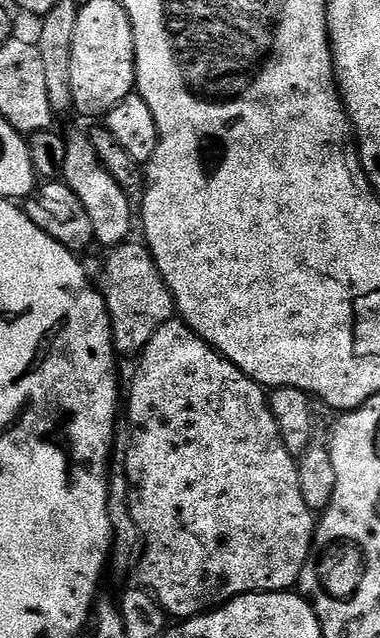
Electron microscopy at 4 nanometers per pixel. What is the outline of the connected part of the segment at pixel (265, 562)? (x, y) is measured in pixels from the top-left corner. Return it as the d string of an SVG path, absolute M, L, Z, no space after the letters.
M181 319L167 321L144 347L137 357L139 366L131 381L131 398L126 398L125 413L131 416L135 430L131 433L131 446L127 449L127 504L143 537L143 558L139 560L138 576L143 576L142 584L147 592L154 595L168 615L175 619L186 619L204 614L227 604L235 597L247 593L281 593L298 586L299 576L311 554L311 544L315 542L317 517L305 503L301 495L299 466L296 458L285 447L277 419L271 410L269 393L249 375L245 375L229 359L222 357L209 343L200 339Z

